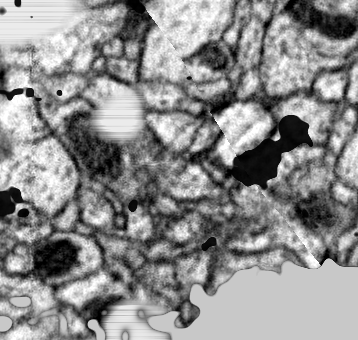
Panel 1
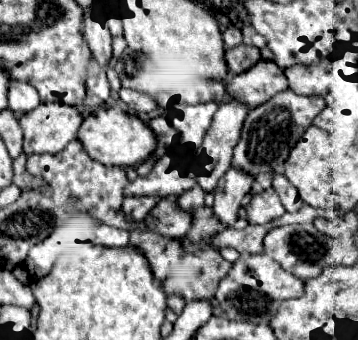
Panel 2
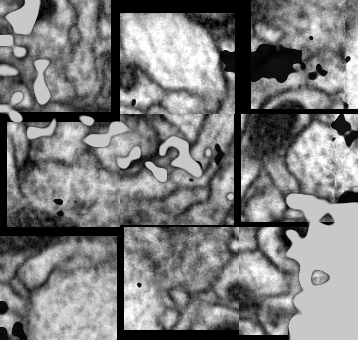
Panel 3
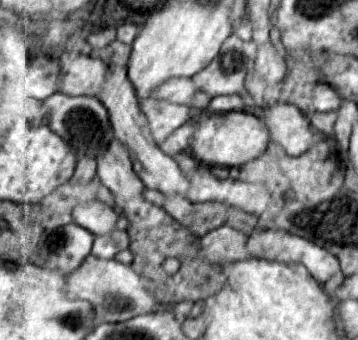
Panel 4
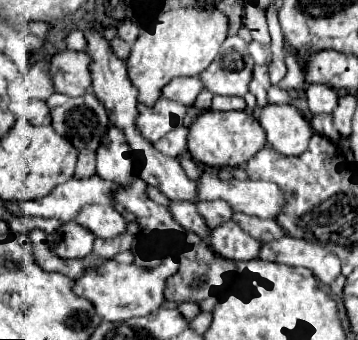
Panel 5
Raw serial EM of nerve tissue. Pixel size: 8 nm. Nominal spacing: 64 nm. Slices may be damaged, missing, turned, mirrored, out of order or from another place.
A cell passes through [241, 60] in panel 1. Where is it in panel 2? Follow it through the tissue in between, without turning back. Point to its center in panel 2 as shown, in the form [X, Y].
[98, 38]

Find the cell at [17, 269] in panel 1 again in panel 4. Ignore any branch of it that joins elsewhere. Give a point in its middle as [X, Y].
[65, 249]

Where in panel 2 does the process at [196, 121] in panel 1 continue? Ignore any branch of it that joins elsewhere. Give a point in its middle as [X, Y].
[191, 122]

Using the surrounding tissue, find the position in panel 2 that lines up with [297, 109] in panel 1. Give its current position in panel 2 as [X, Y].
[54, 117]

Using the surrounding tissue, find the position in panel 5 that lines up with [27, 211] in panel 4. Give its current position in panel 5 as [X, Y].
[27, 211]

